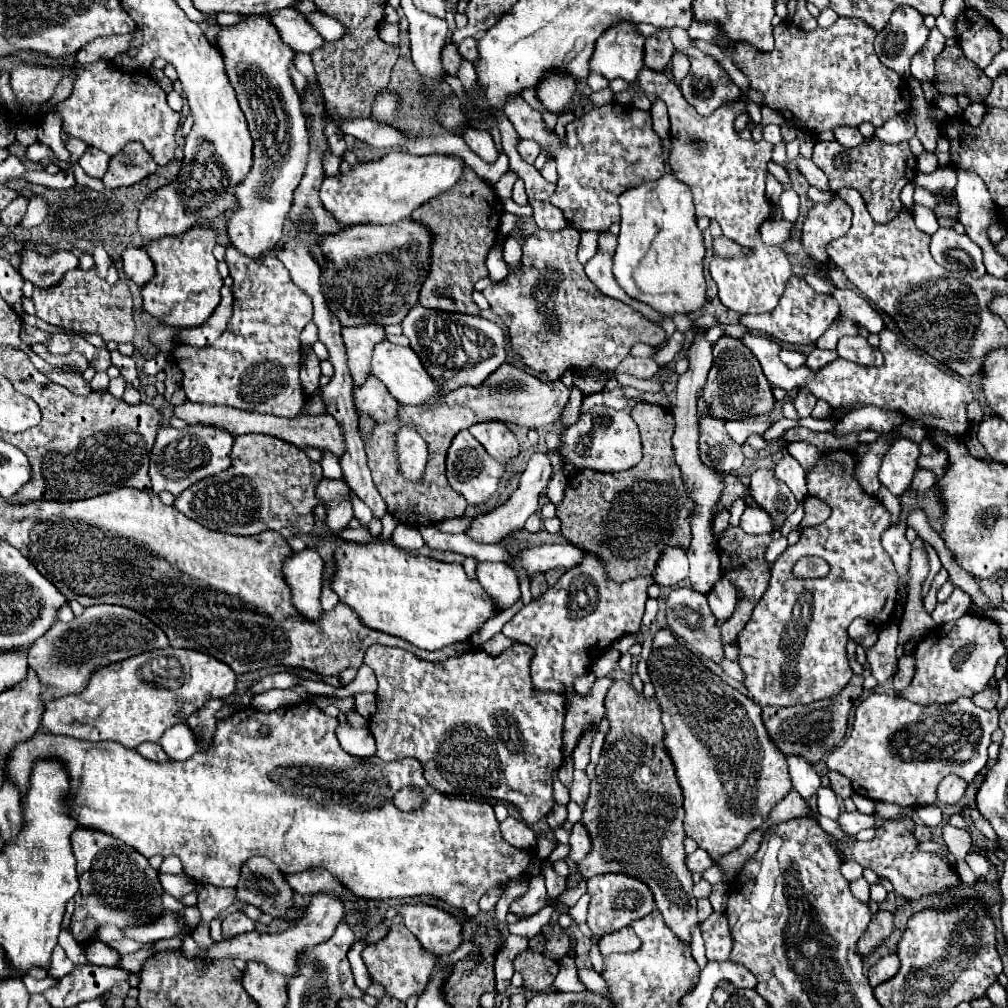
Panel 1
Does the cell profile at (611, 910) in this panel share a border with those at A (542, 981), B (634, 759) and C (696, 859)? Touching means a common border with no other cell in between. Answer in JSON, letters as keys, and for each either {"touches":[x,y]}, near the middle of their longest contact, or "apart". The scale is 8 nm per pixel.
{"A":"apart","B":{"touches":[631,877]},"C":"apart"}

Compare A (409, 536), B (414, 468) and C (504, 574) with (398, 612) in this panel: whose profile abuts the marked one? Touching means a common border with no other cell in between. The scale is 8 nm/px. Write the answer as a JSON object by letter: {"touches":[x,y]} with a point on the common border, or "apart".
{"A":{"touches":[403,548]},"B":"apart","C":{"touches":[486,595]}}

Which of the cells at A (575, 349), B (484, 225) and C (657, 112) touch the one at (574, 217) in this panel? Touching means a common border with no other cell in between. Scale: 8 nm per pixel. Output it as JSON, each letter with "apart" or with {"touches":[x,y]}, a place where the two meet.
{"A":{"touches":[573,228]},"B":"apart","C":{"touches":[651,126]}}

